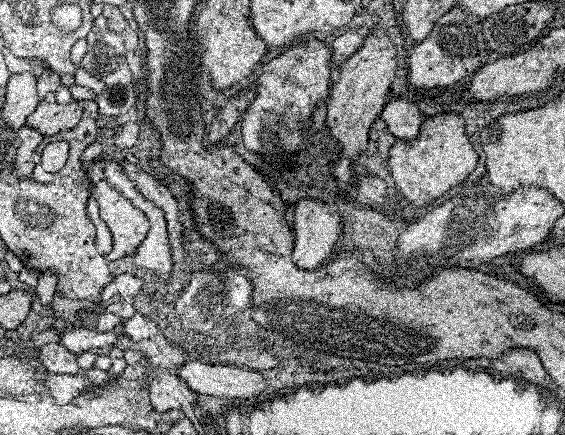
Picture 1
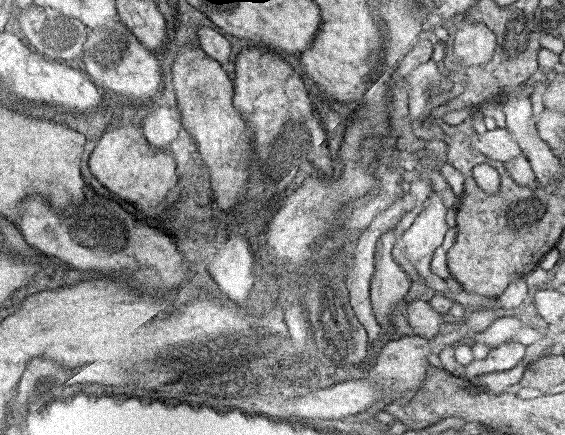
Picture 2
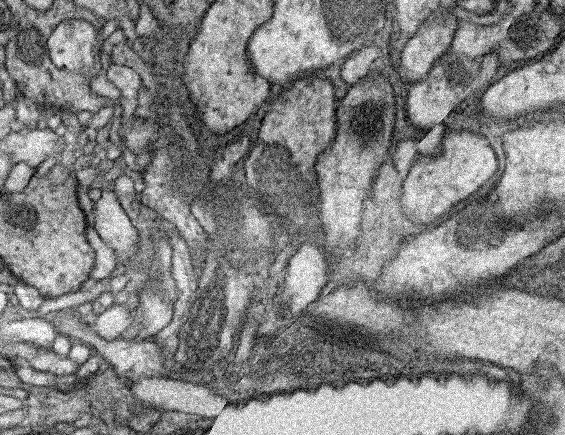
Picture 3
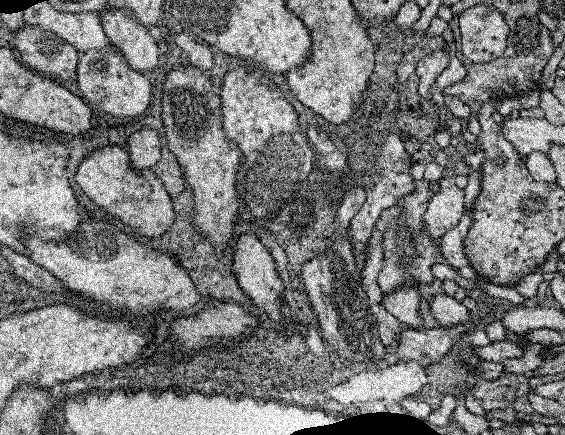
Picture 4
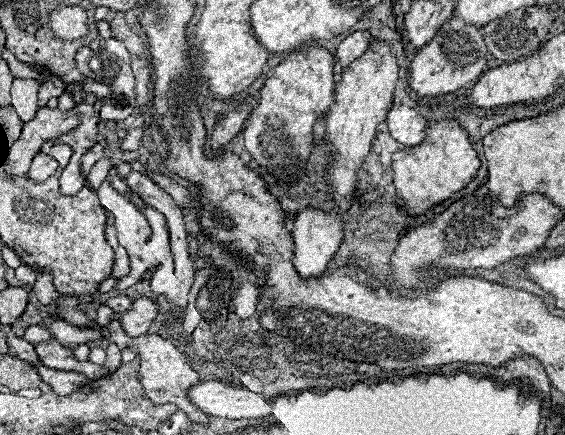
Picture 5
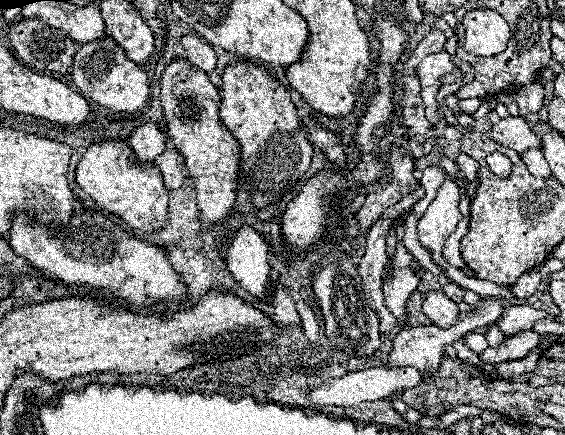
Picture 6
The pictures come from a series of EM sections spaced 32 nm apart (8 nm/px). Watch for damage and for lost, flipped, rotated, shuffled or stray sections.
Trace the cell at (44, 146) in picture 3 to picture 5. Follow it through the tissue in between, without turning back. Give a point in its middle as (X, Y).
(49, 124)

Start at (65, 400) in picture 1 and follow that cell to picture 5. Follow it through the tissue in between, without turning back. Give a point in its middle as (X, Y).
(61, 382)

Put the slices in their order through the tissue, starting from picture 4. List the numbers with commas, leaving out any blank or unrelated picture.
4, 3, 6, 2, 5, 1

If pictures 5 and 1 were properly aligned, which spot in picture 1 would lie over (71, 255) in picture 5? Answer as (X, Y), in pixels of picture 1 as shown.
(74, 260)

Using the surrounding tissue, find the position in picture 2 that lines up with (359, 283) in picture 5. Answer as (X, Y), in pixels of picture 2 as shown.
(184, 304)

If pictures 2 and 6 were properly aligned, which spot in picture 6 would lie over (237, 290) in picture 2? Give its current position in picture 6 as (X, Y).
(250, 279)

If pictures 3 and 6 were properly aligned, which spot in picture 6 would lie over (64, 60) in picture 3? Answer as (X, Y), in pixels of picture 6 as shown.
(492, 48)

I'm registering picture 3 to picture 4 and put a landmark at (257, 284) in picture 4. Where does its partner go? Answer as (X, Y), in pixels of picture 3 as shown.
(299, 296)

